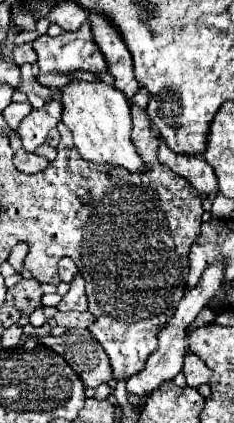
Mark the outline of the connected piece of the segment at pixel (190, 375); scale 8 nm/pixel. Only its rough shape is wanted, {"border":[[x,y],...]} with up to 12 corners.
{"border":[[192,352],[184,354],[186,384],[198,388],[210,382],[210,368]]}

